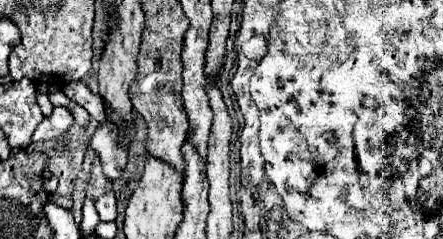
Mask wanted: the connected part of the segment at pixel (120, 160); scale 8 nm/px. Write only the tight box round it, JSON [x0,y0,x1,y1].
[89,120,127,182]

